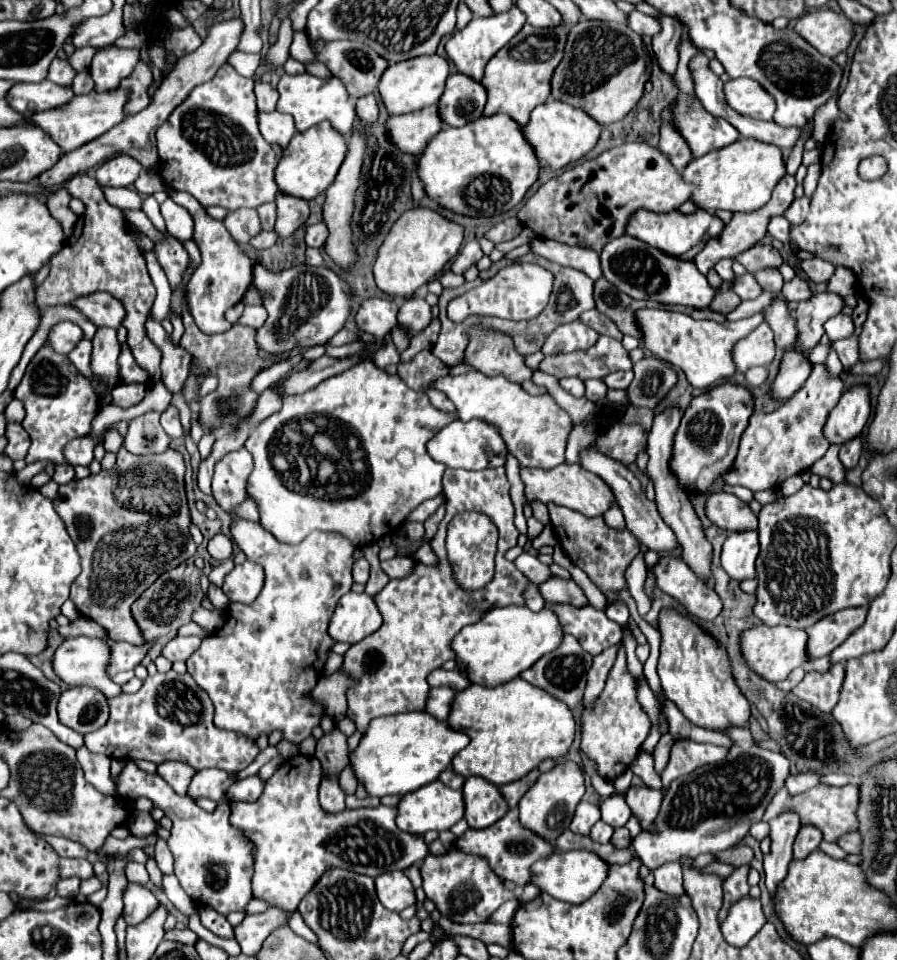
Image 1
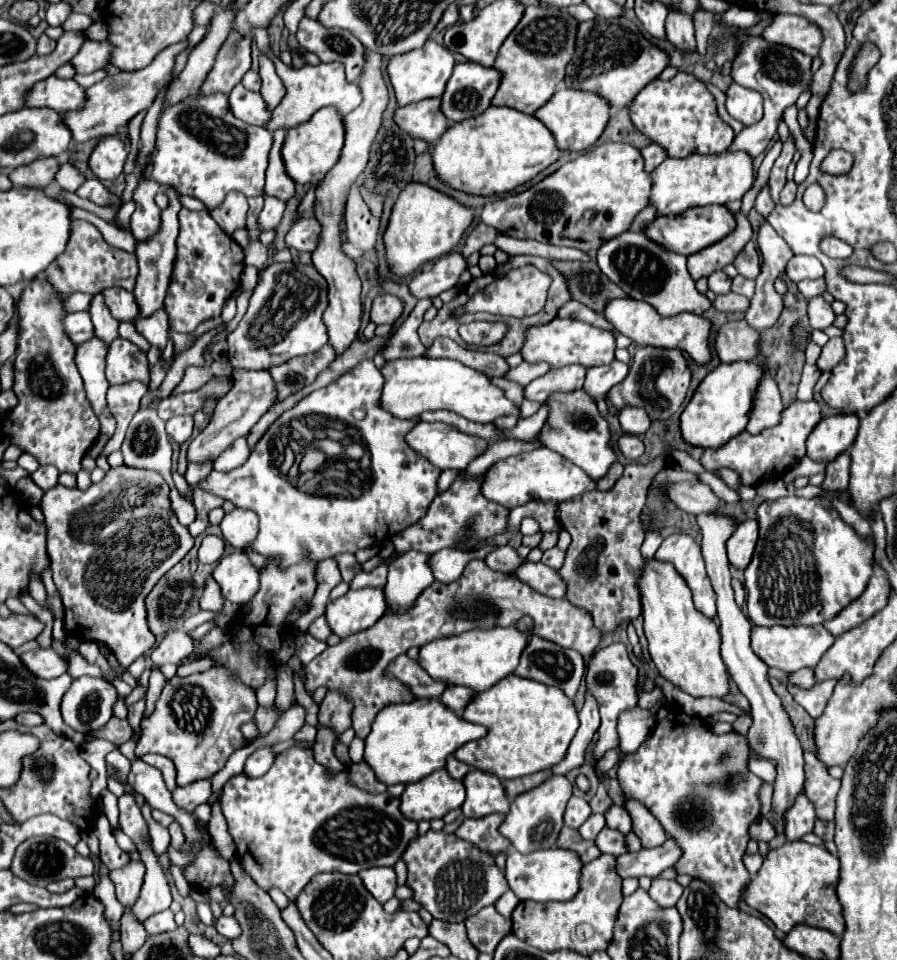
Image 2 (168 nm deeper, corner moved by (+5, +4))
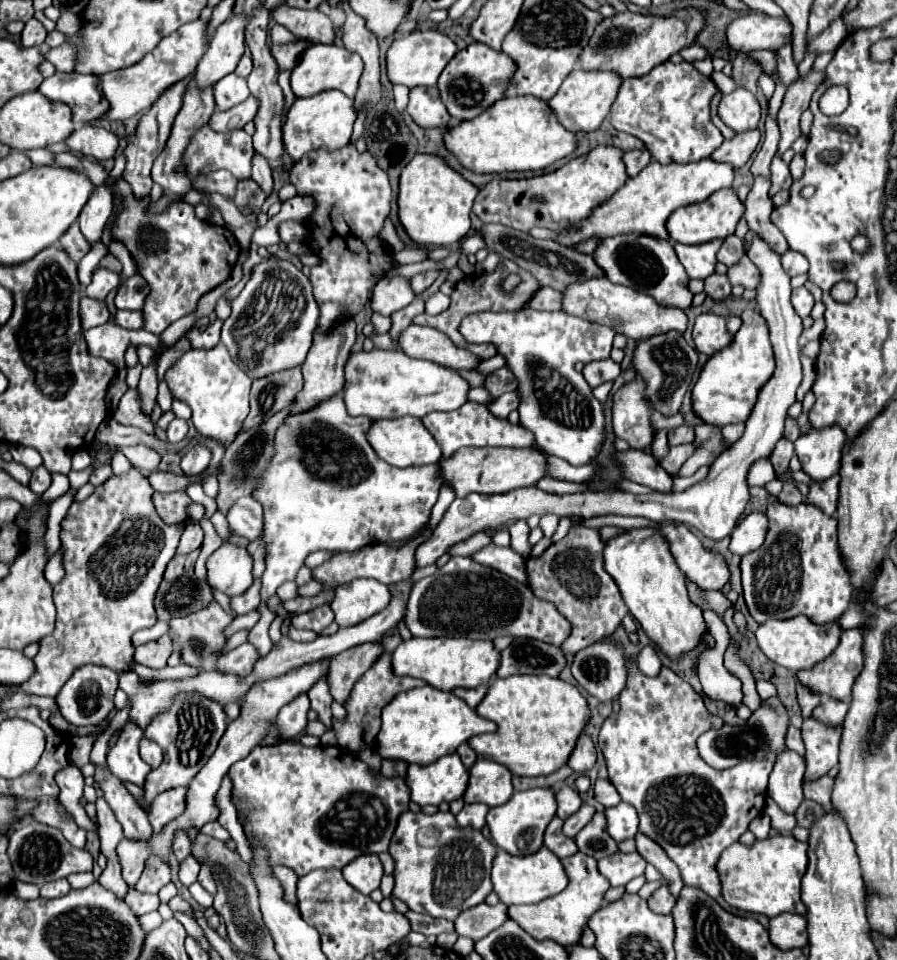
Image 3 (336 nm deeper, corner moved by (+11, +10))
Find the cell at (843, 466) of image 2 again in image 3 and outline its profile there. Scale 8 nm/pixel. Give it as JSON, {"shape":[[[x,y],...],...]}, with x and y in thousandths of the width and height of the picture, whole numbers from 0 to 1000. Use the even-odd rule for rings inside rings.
{"shape":[[[930,495],[923,501],[905,503],[903,514],[899,516],[896,522],[901,526],[916,530],[921,536],[930,536],[930,530],[934,524],[934,503],[936,503],[936,495]]]}

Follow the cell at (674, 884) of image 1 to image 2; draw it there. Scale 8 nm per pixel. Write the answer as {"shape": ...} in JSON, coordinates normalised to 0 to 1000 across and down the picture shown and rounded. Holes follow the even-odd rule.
{"shape":[[[729,914],[722,930],[736,945],[749,945],[756,941],[756,936],[760,932],[760,922],[754,916]]]}

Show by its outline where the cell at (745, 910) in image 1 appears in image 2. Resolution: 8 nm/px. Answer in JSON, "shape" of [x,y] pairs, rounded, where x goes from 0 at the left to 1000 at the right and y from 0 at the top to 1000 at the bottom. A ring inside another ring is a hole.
{"shape":[[[749,739],[747,745],[734,753],[727,766],[722,768],[722,772],[716,774],[707,786],[696,786],[696,791],[691,793],[689,814],[693,818],[693,826],[698,830],[707,830],[716,834],[734,851],[742,868],[756,876],[756,880],[763,886],[763,891],[754,899],[756,909],[767,909],[771,914],[783,916],[798,928],[798,932],[812,945],[821,947],[823,939],[827,936],[829,924],[836,918],[836,909],[827,899],[832,880],[836,876],[834,859],[847,851],[845,822],[849,818],[849,811],[838,807],[832,799],[834,774],[829,766],[823,766],[823,764],[798,766],[792,757],[785,755],[780,747],[769,747],[758,739]],[[821,803],[827,803],[829,816],[821,818],[818,824],[809,824],[812,809]]]}

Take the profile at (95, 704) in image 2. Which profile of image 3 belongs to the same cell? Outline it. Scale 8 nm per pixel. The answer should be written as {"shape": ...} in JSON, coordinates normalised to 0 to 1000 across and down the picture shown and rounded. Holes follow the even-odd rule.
{"shape":[[[91,693],[89,697],[82,699],[82,703],[67,718],[67,722],[62,726],[62,734],[76,753],[80,753],[85,757],[107,755],[114,749],[118,749],[118,745],[127,739],[129,718],[132,718],[132,701],[129,699],[125,699],[120,695],[111,695],[111,693]]]}

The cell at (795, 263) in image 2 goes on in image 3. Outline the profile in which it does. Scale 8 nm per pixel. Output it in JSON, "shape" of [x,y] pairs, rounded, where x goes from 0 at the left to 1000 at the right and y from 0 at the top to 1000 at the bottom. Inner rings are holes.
{"shape":[[[878,259],[874,266],[872,266],[872,276],[874,276],[874,282],[885,289],[885,286],[894,286],[901,282],[901,272],[896,266]]]}

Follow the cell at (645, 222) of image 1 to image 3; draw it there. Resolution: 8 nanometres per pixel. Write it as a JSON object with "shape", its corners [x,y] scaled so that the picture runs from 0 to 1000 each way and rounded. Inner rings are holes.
{"shape":[[[803,197],[800,201],[794,201],[787,209],[783,211],[774,211],[767,216],[758,216],[754,218],[742,232],[742,239],[749,247],[749,251],[754,253],[789,253],[796,249],[809,249],[812,245],[816,245],[821,241],[821,232],[825,230],[825,226],[829,224],[829,211],[823,207],[821,199],[814,197]]]}

